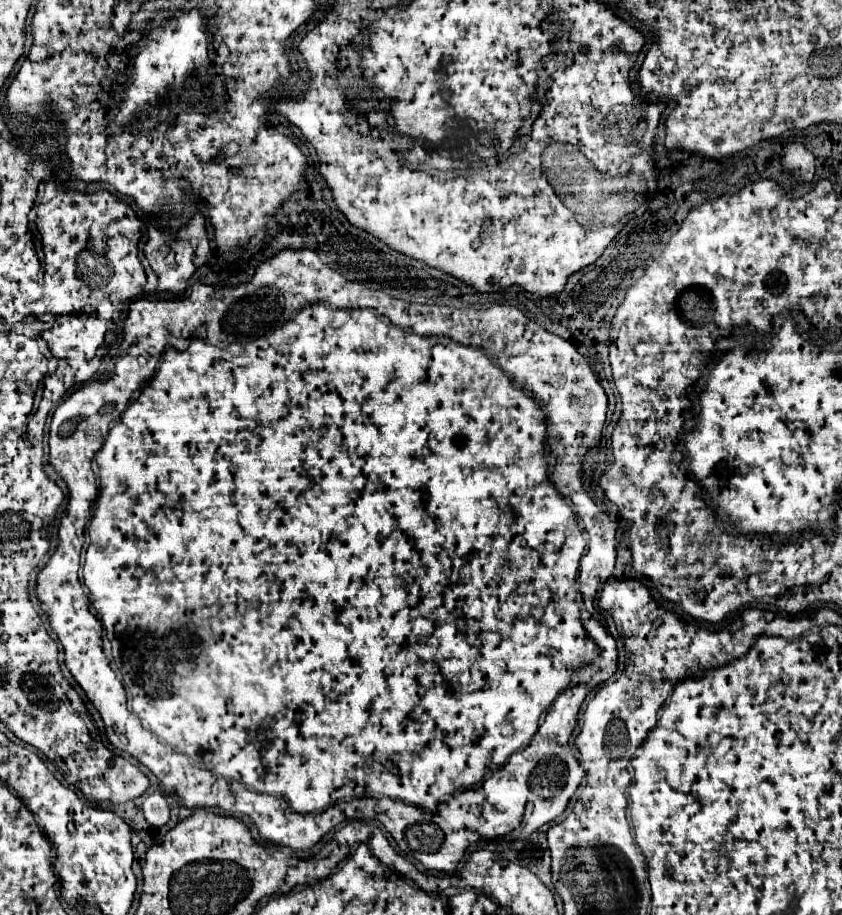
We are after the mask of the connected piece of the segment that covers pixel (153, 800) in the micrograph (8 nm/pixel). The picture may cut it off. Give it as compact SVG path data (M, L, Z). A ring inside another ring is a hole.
M152 792L144 800L144 816L148 823L156 828L164 826L170 820L170 806L162 792Z

